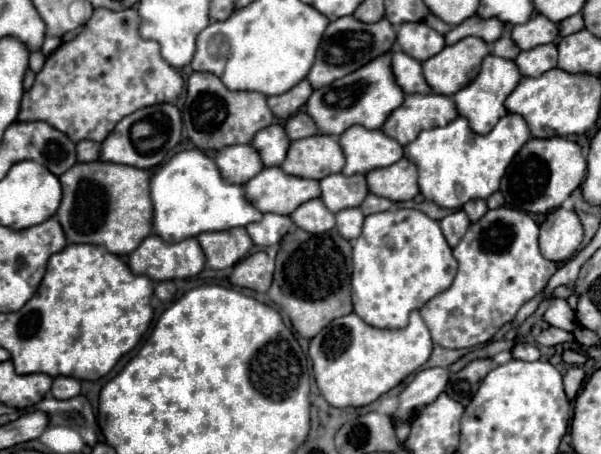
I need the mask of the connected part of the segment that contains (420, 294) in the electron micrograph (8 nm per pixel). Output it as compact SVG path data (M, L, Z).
M392 208L370 214L360 238L354 240L352 304L354 312L376 328L404 328L408 314L420 310L430 298L450 288L456 276L452 248L442 236L440 222L418 210Z

